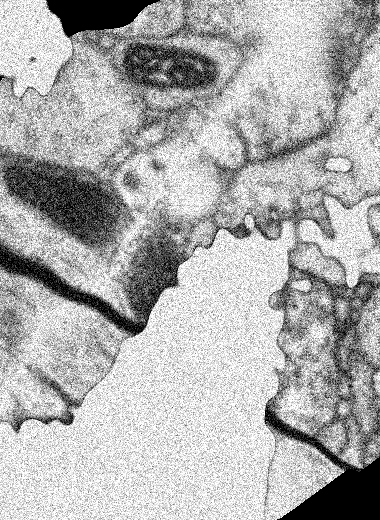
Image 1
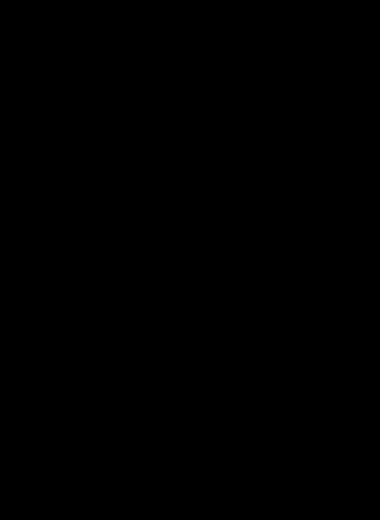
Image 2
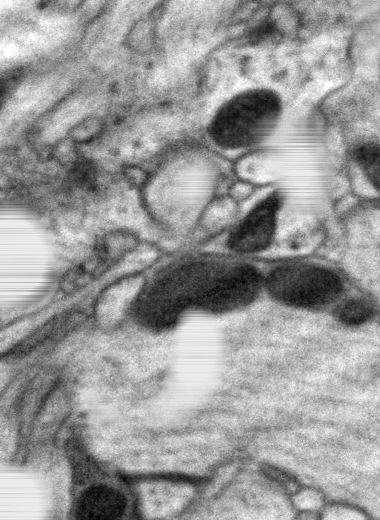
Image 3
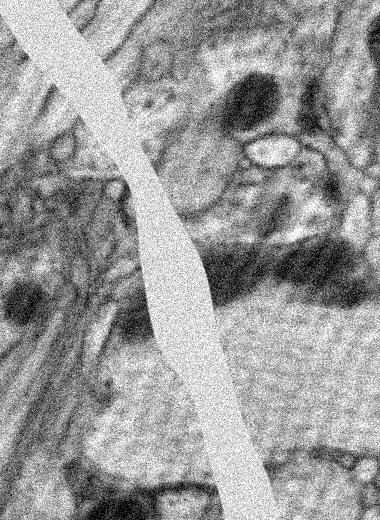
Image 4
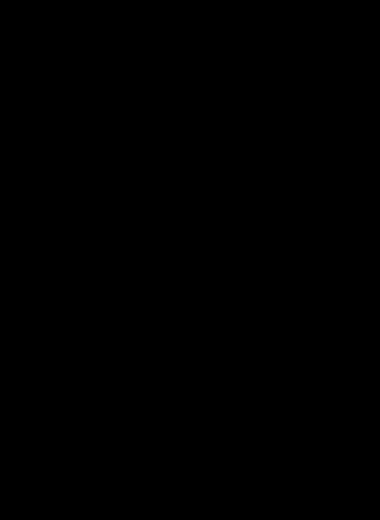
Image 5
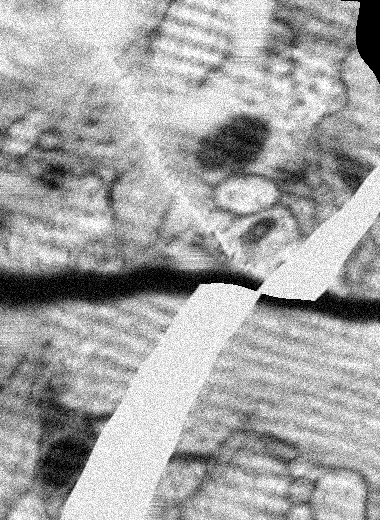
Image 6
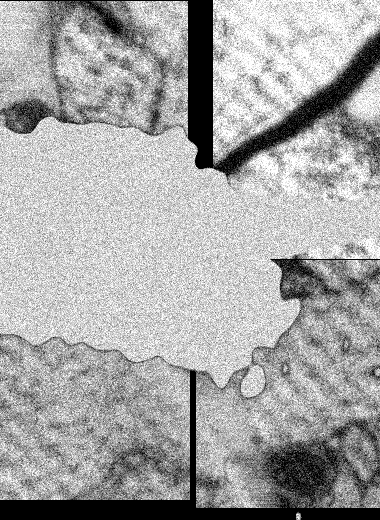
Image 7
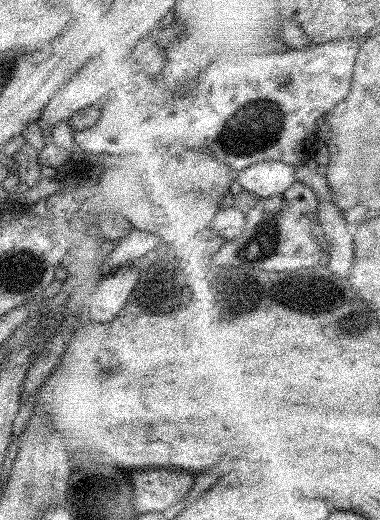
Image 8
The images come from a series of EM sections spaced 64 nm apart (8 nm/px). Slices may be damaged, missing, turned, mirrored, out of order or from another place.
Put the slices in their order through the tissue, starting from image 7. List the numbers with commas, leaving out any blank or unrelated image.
7, 1, 6, 3, 8, 4

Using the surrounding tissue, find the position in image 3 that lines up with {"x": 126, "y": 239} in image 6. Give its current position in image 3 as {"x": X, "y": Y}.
{"x": 161, "y": 237}

